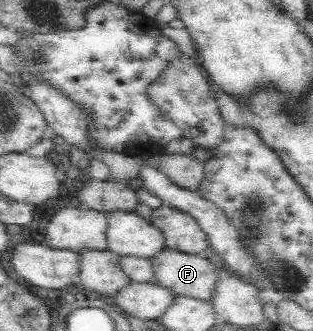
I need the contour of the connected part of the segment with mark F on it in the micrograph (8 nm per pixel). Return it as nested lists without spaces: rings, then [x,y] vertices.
[[[164,246],[151,256],[154,282],[168,288],[174,295],[209,300],[217,277],[217,266],[211,260],[201,258],[198,253],[188,254]]]

